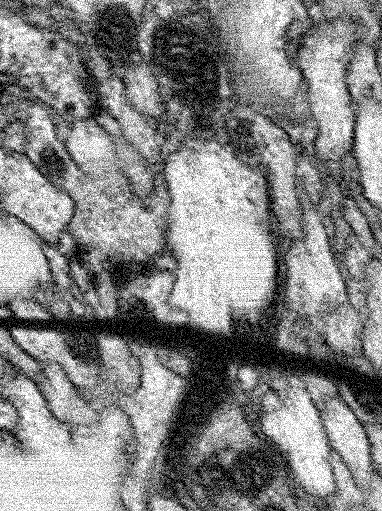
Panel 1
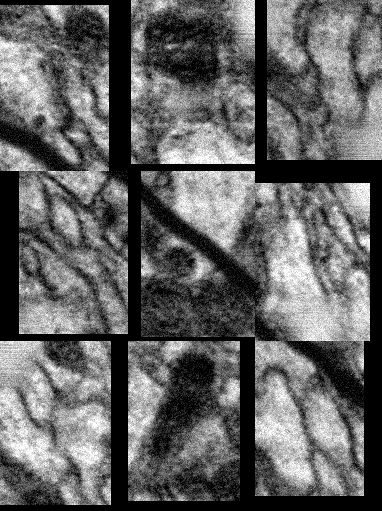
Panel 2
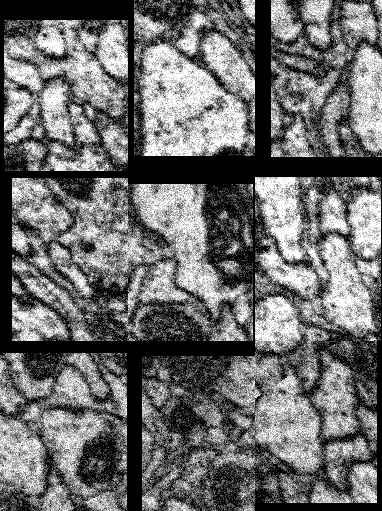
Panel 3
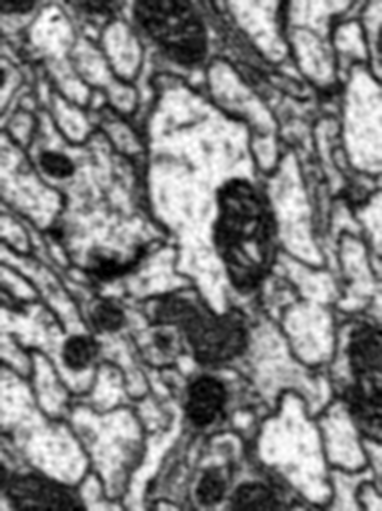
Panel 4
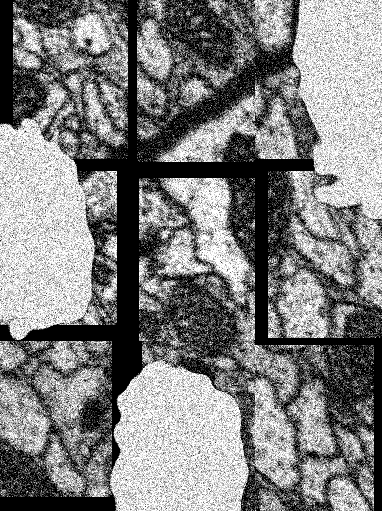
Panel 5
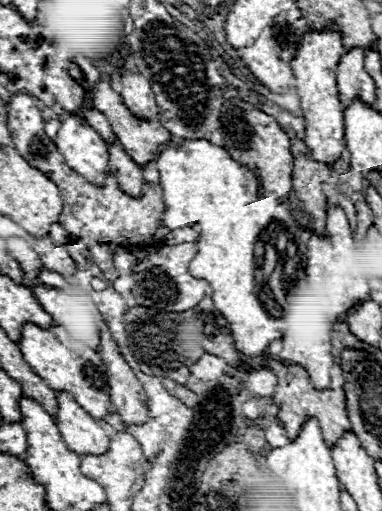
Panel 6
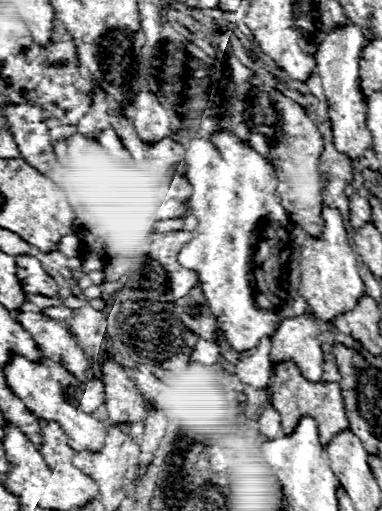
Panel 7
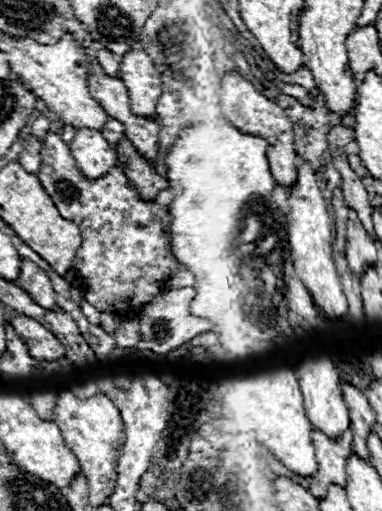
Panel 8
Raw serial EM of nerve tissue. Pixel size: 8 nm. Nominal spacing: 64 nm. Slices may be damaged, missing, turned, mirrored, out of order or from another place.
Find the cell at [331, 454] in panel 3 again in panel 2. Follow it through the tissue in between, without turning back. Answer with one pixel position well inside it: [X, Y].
[331, 484]

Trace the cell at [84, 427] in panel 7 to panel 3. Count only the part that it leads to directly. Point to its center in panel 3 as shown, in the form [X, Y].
[8, 399]

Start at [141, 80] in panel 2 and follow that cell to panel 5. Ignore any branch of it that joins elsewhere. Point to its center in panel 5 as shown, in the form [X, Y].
[154, 55]

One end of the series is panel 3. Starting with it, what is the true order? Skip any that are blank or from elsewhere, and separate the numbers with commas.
3, 5, 4, 8, 2, 1, 6, 7

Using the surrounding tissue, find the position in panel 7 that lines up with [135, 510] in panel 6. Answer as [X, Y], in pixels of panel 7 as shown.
[127, 498]

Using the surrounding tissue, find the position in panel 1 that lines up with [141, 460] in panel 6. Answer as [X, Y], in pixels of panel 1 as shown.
[132, 444]

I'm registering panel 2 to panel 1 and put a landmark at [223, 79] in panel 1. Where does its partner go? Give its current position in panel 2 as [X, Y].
[223, 66]

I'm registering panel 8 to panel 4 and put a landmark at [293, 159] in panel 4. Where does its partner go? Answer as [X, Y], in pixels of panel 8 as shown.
[307, 161]

